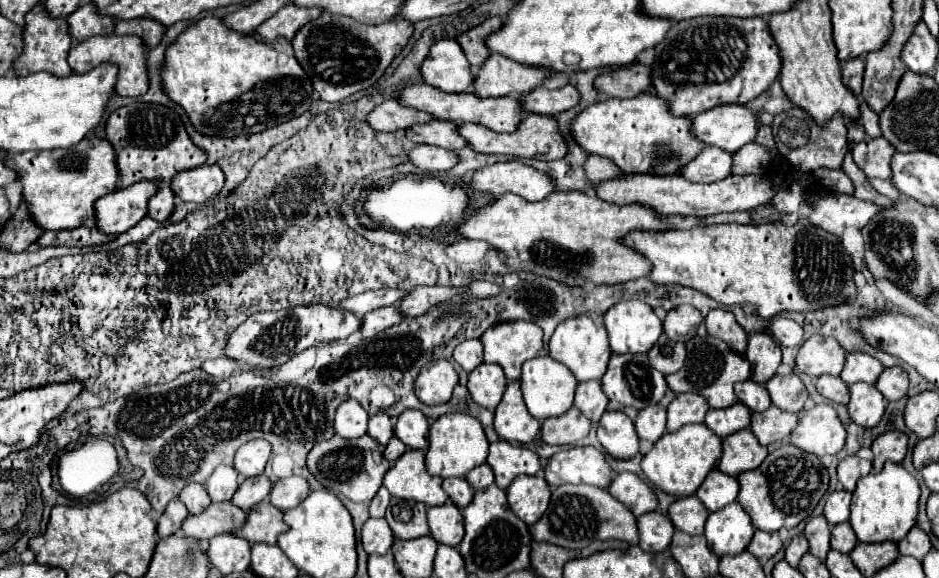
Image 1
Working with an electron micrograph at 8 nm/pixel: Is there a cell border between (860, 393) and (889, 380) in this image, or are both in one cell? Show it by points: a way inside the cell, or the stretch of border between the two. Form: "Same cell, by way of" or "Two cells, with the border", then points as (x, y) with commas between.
Two cells, with the border (875, 385), (877, 387), (877, 390), (879, 390), (879, 392), (883, 394), (885, 400), (888, 401), (888, 403)

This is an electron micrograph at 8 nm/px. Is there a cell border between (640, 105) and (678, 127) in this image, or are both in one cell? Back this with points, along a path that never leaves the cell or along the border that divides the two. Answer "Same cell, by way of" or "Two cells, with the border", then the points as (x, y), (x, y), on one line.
Same cell, by way of (661, 118)

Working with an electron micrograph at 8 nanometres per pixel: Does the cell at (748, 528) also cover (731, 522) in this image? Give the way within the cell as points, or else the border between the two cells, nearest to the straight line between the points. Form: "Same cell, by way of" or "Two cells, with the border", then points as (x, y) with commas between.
Same cell, by way of (740, 528)

